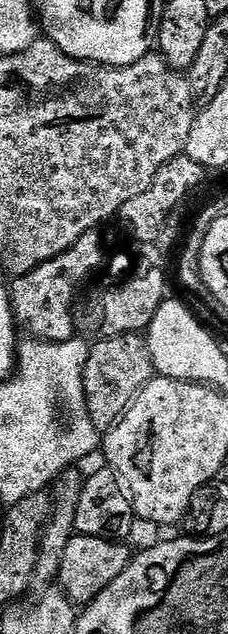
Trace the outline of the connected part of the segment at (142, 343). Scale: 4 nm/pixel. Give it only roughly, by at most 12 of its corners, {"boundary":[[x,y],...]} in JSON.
{"boundary":[[138,331],[92,347],[84,373],[95,427],[110,430],[156,375]]}

